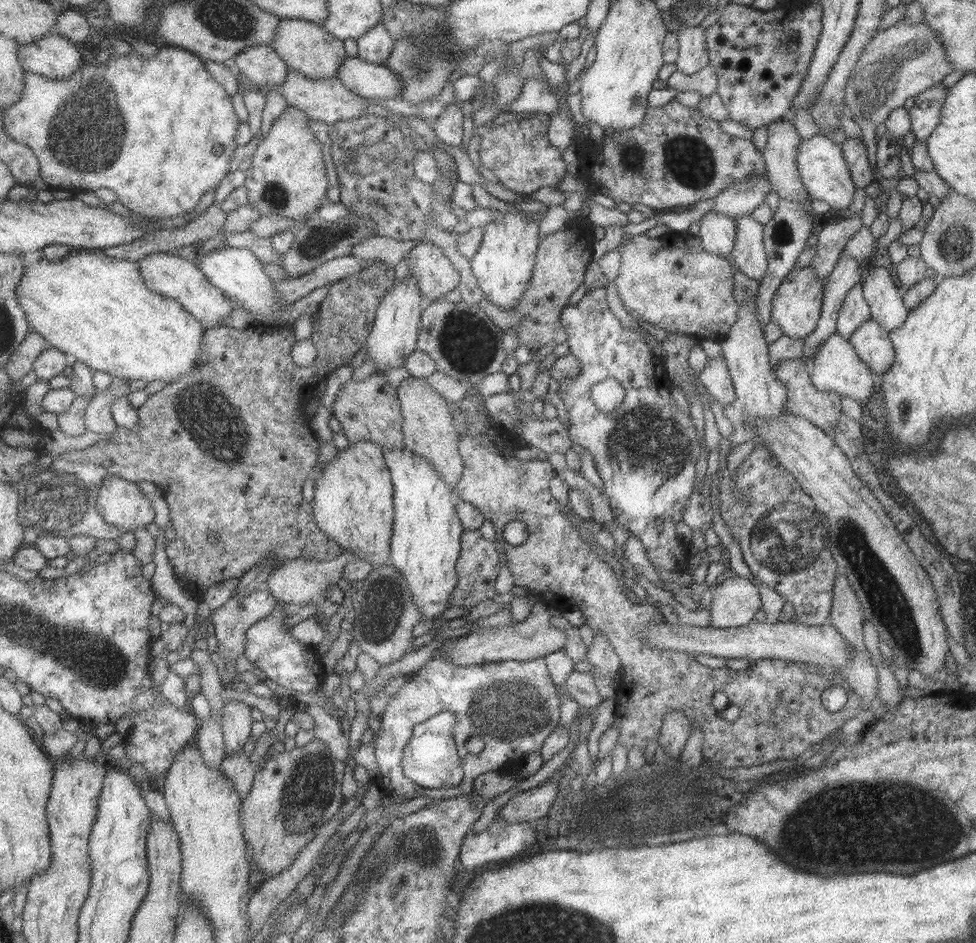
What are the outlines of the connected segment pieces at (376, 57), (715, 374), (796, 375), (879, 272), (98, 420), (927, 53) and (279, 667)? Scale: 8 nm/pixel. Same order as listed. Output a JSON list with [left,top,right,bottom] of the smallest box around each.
[[357,22,396,64],[695,357,736,406],[774,359,842,435],[862,265,908,334],[86,376,131,433],[843,22,952,126],[244,601,325,693]]

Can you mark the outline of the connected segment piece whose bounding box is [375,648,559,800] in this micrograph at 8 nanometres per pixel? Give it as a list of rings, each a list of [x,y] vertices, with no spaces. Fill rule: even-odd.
[[[437,648],[431,658],[421,666],[417,672],[405,676],[405,683],[393,698],[387,703],[381,720],[381,729],[375,742],[375,757],[378,763],[378,774],[375,784],[387,795],[429,796],[434,800],[450,799],[457,795],[465,795],[472,790],[472,784],[483,772],[503,771],[506,762],[525,758],[530,752],[540,750],[547,735],[558,726],[559,694],[552,683],[544,657],[537,657],[528,661],[504,660],[486,662],[477,665],[455,666],[448,656]],[[441,711],[452,712],[455,716],[454,743],[456,753],[460,758],[463,771],[461,780],[455,785],[443,788],[425,788],[414,780],[407,778],[404,771],[403,759],[405,747],[414,735],[414,729],[419,722],[424,722]]]

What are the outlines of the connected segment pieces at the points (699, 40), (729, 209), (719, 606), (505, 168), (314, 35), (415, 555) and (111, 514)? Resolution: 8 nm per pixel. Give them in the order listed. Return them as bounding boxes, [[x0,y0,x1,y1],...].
[[674,26,710,74],[706,175,771,219],[708,576,760,629],[475,112,566,197],[272,19,348,79],[384,448,465,620],[98,474,153,532]]

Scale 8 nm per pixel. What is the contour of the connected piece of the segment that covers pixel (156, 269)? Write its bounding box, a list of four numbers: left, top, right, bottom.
[138,252,235,328]

